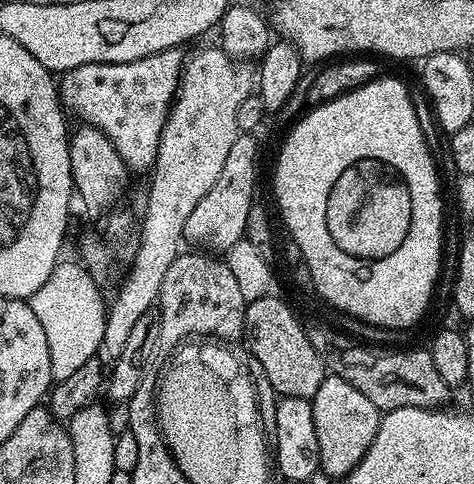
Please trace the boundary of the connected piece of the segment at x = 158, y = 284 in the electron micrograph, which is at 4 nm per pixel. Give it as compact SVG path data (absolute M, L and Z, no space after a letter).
M213 46L196 52L187 57L184 71L180 77L180 91L177 92L168 120L164 123L164 134L160 139L160 150L156 155L156 162L151 169L152 185L148 188L148 205L144 208L144 229L140 232L140 246L136 250L136 257L131 257L128 275L123 284L116 289L114 299L106 308L104 321L104 333L100 343L98 356L105 365L111 366L117 358L126 350L126 342L130 339L130 333L134 330L138 318L142 314L153 311L154 305L160 299L162 290L162 278L166 278L166 270L181 255L182 241L184 240L184 227L186 218L206 198L206 190L218 182L218 174L222 174L222 166L226 166L226 158L230 155L230 146L234 146L238 129L238 106L247 96L253 95L254 76L247 72L243 63L237 62L229 56L223 48Z

